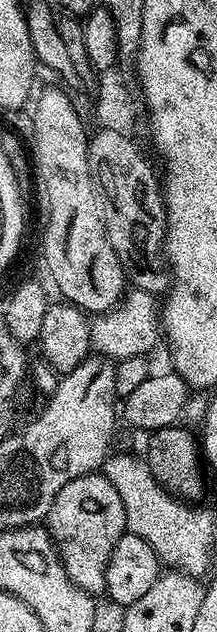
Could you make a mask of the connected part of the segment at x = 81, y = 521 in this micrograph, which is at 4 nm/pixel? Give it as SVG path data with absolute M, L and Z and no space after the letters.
M101 472L84 474L71 484L63 484L49 509L47 529L57 543L67 576L88 594L100 595L105 589L105 566L115 544L126 533L123 500L115 492L115 484Z

